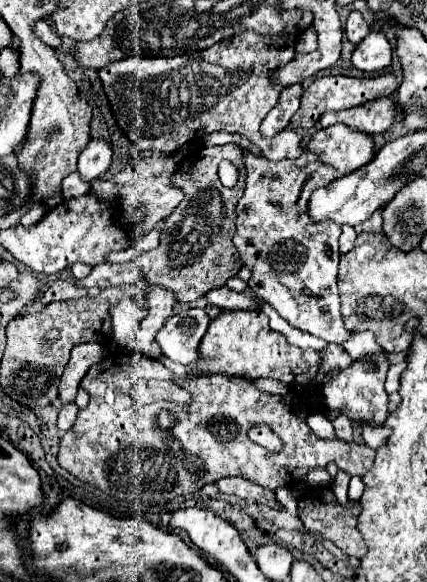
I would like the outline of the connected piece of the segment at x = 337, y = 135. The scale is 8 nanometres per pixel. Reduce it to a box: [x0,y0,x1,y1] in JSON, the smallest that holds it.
[307,125,375,175]

